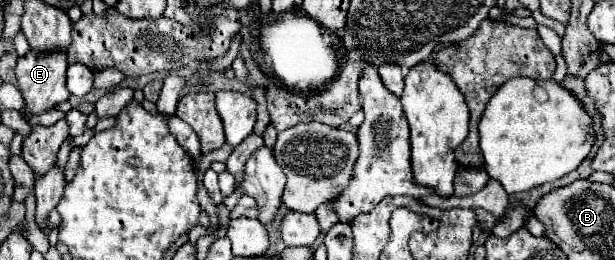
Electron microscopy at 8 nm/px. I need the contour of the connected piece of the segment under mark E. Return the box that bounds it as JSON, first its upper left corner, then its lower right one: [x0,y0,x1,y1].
[17,50,71,114]

